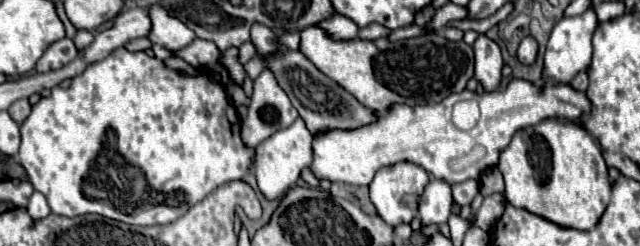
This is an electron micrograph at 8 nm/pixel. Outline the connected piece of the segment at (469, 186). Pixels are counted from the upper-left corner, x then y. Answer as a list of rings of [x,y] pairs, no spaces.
[[[474,179],[452,185],[452,197],[458,205],[466,205],[466,203],[470,205],[476,193],[478,193],[478,181],[474,181]]]

